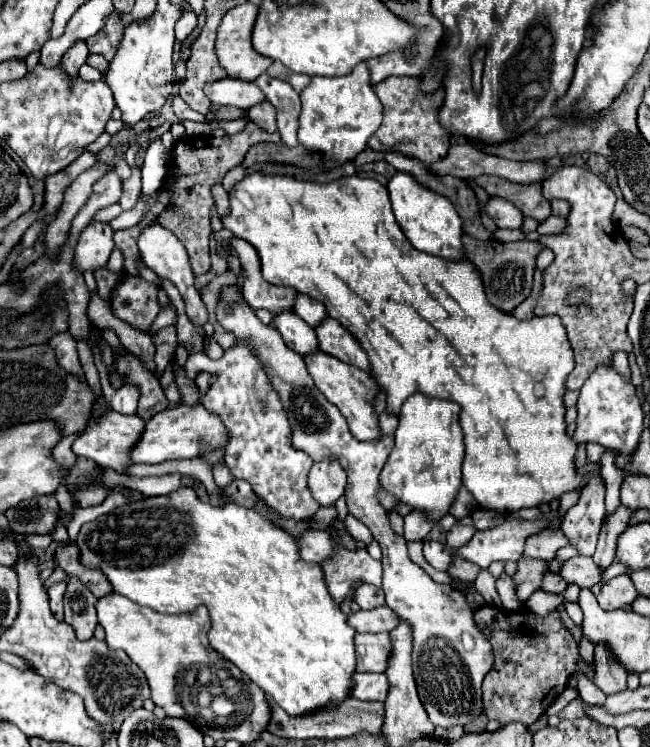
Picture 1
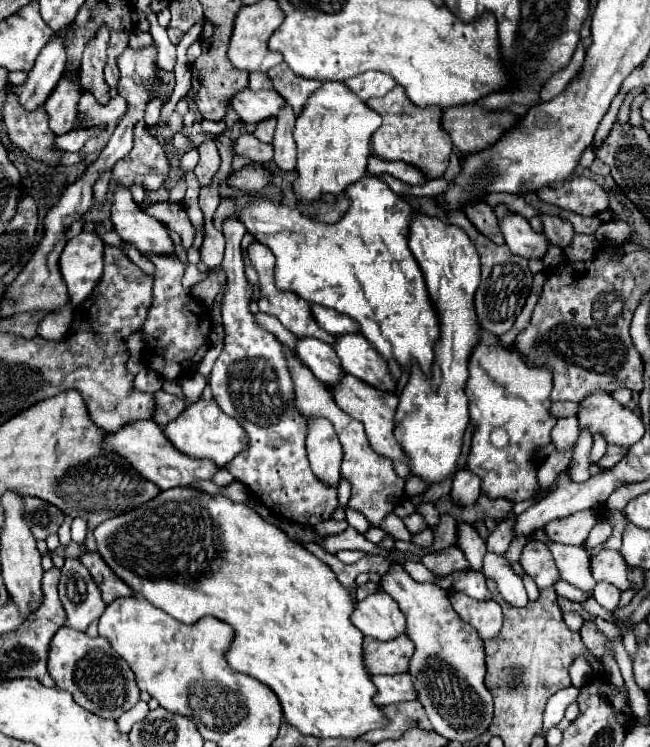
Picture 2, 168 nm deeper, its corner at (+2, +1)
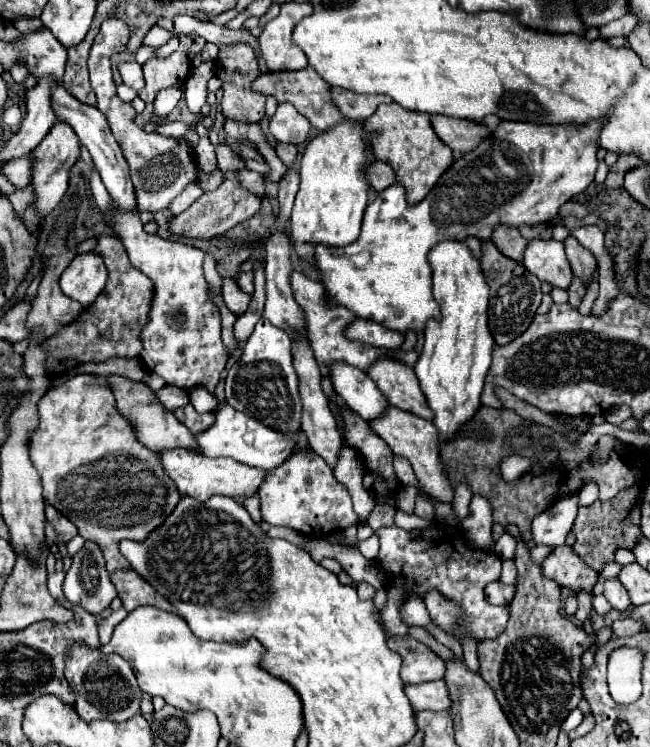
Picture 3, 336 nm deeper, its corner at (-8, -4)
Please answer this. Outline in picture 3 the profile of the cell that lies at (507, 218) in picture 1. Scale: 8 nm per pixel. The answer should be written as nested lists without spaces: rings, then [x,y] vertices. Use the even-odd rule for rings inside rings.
[[[531,239],[525,247],[523,265],[531,273],[535,273],[541,281],[547,281],[551,287],[567,289],[571,283],[573,273],[571,273],[561,241]]]

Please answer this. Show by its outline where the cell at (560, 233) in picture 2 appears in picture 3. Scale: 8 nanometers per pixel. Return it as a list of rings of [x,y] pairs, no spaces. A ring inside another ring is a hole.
[[[569,235],[563,241],[563,245],[565,245],[565,253],[567,253],[567,259],[571,263],[573,273],[587,283],[591,279],[591,275],[595,271],[595,263],[597,263],[595,257],[593,257],[593,253],[587,251],[573,235]]]

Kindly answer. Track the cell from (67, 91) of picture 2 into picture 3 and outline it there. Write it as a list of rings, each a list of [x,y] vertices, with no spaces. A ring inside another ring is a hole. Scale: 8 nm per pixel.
[[[57,121],[51,131],[47,133],[47,137],[37,145],[37,149],[33,151],[35,155],[35,165],[33,165],[33,185],[35,185],[35,193],[37,193],[37,209],[39,213],[43,213],[43,217],[47,213],[51,213],[57,203],[61,201],[61,197],[67,191],[67,181],[69,181],[69,169],[73,167],[73,163],[79,159],[81,155],[81,141],[77,137],[75,131],[71,131],[71,127],[63,121]]]

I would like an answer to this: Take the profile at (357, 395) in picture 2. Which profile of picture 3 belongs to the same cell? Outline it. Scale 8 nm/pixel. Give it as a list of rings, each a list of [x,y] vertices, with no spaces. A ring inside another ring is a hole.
[[[387,407],[387,411],[379,417],[375,417],[373,421],[369,421],[371,429],[389,445],[389,449],[395,455],[401,455],[405,459],[409,459],[419,483],[423,485],[423,491],[429,493],[431,497],[439,499],[439,501],[453,501],[453,489],[447,481],[447,477],[443,477],[443,465],[439,465],[439,447],[437,447],[437,431],[433,427],[431,421],[421,419],[409,411],[397,409],[397,407]]]

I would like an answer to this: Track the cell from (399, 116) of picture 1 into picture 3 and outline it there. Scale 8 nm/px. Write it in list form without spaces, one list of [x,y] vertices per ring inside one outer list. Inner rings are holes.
[[[397,103],[379,105],[373,117],[365,121],[365,127],[379,129],[381,137],[373,137],[373,153],[377,161],[383,161],[395,169],[397,183],[407,189],[407,201],[411,205],[423,201],[439,177],[453,165],[451,149],[437,137],[429,113],[415,113]]]

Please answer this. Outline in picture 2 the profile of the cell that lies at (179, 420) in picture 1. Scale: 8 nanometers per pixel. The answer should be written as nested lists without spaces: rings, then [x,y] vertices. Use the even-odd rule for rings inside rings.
[[[199,400],[197,404],[187,406],[185,412],[177,420],[163,426],[163,432],[177,450],[181,450],[193,458],[209,458],[217,466],[225,466],[229,460],[233,460],[237,454],[241,454],[247,444],[247,436],[245,436],[245,430],[241,428],[241,424],[237,424],[237,420],[233,420],[231,416],[221,412],[221,408],[217,406],[215,400]]]

